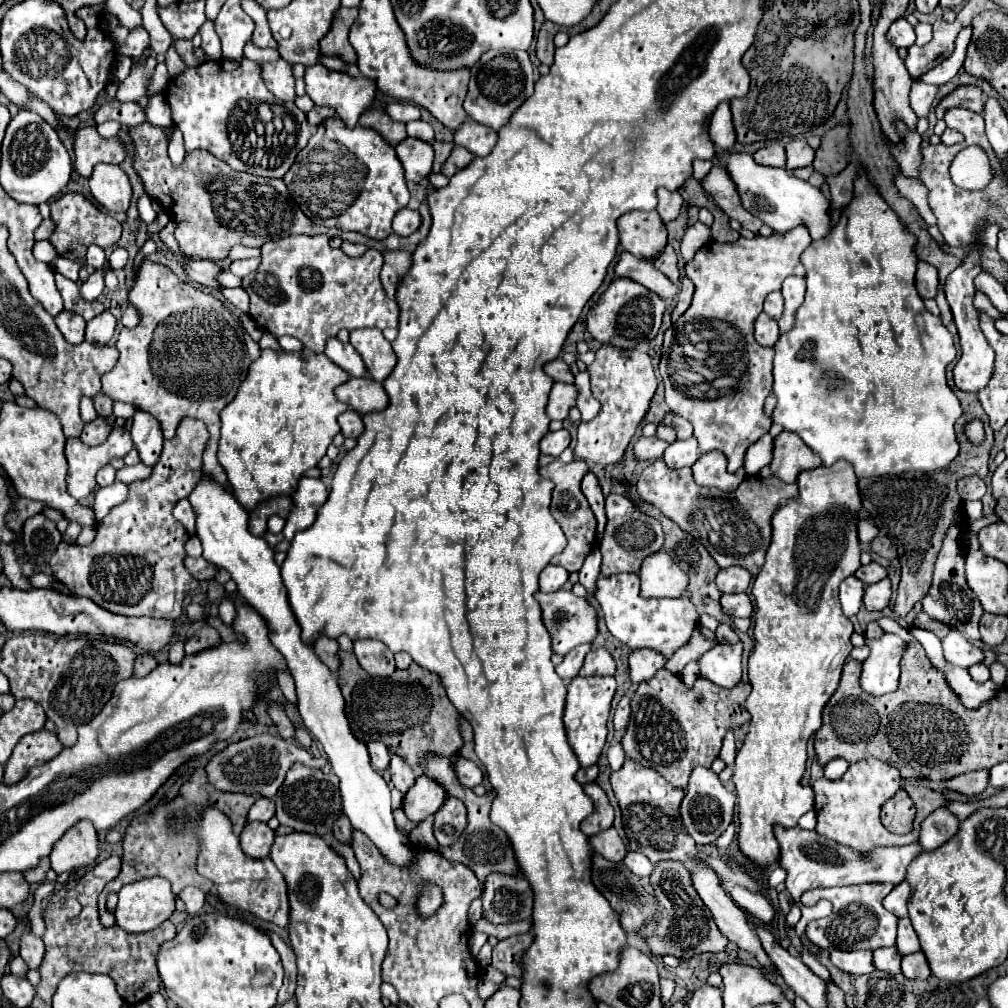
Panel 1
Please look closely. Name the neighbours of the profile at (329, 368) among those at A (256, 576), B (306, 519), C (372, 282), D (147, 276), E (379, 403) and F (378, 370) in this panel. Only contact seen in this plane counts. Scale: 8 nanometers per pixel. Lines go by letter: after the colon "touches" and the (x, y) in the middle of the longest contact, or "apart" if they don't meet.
A: touches (239, 502)
B: touches (297, 486)
C: touches (313, 350)
D: touches (220, 419)
E: touches (337, 398)
F: apart

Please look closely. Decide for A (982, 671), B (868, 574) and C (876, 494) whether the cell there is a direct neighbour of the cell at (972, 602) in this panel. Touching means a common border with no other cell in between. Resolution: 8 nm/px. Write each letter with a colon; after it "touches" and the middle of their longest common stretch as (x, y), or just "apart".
A: apart
B: apart
C: touches (937, 555)

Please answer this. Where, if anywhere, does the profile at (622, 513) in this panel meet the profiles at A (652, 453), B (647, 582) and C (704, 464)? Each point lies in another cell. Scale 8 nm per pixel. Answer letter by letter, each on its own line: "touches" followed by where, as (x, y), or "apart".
A: apart
B: touches (647, 555)
C: apart

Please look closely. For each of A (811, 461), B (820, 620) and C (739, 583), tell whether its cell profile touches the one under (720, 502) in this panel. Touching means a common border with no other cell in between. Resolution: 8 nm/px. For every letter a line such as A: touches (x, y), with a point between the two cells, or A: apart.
A: touches (781, 479)
B: touches (771, 527)
C: touches (739, 566)

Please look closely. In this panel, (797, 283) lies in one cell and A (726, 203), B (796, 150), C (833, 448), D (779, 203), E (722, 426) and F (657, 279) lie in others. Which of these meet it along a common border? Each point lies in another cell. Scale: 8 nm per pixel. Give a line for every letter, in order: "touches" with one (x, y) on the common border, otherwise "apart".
A: apart
B: apart
C: touches (799, 307)
D: apart
E: touches (788, 276)
F: apart

